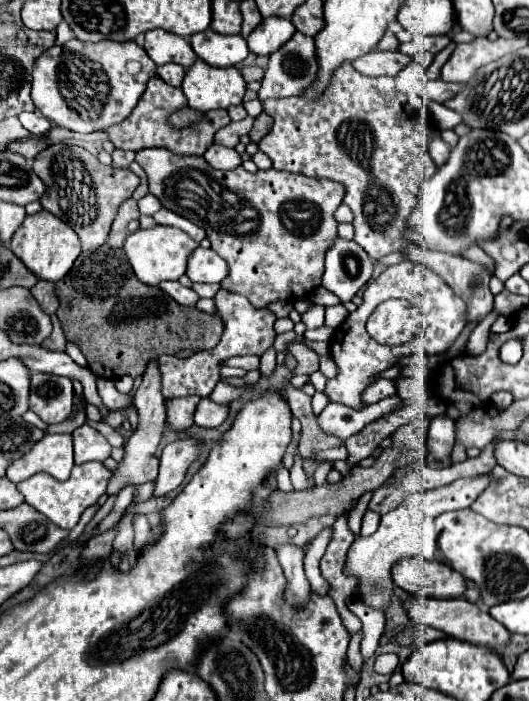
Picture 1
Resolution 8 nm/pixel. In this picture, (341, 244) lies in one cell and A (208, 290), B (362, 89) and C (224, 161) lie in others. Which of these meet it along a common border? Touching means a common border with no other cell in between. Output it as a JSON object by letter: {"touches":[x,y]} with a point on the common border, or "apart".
{"A":"apart","B":{"touches":[364,250]},"C":"apart"}

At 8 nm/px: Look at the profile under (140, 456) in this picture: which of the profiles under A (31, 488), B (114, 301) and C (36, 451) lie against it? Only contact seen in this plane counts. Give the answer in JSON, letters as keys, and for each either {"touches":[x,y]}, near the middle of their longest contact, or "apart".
{"A":{"touches":[107,481]},"B":{"touches":[146,364]},"C":"apart"}

